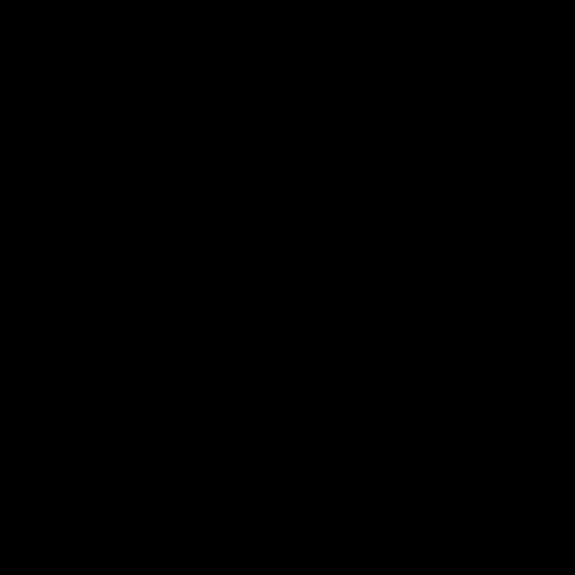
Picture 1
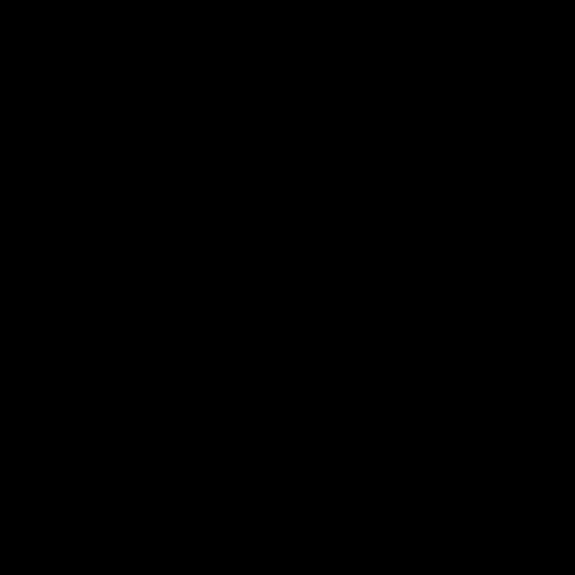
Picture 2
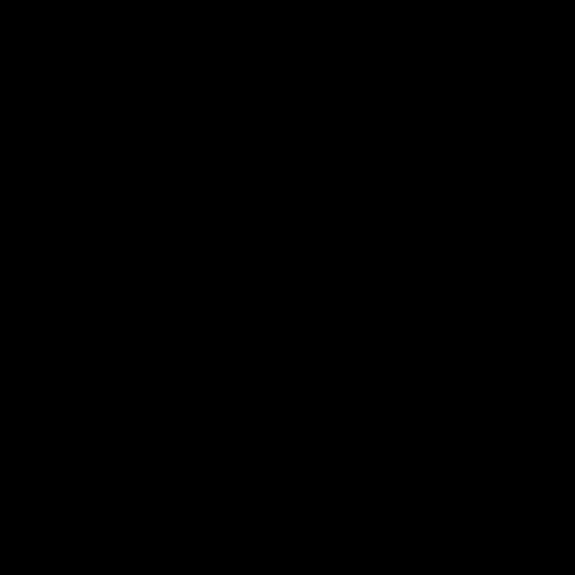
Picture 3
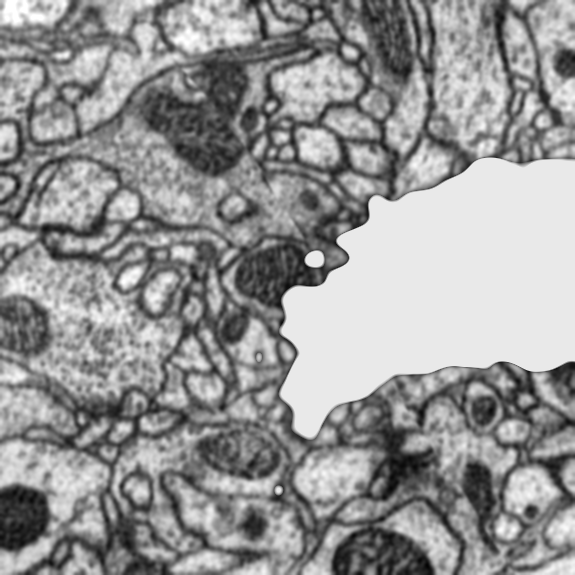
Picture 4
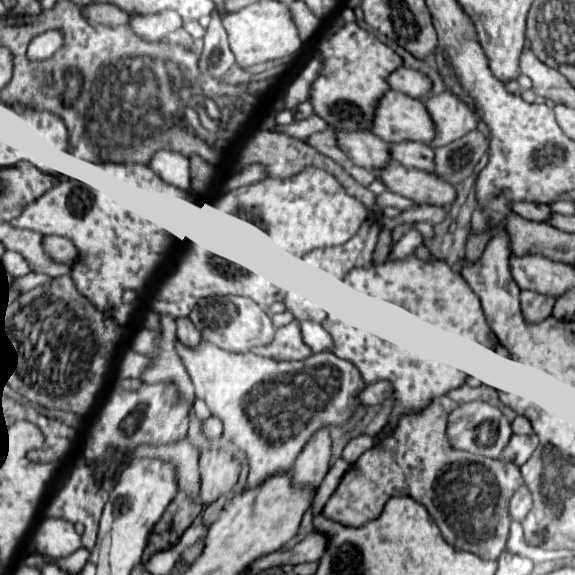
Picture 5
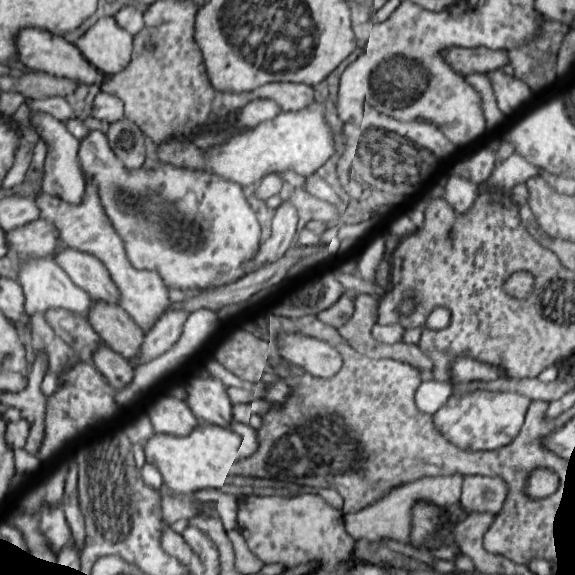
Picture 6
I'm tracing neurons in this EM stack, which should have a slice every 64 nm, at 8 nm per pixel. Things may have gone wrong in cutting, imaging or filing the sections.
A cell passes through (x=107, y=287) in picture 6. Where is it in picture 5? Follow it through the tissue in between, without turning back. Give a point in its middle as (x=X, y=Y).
(x=538, y=273)

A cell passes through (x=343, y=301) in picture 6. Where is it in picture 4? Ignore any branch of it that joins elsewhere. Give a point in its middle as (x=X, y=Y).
(x=228, y=257)

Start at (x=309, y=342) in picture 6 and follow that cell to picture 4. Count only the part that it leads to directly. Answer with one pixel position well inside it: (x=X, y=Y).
(x=235, y=207)

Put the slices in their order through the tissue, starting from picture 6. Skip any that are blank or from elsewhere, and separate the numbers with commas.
6, 4, 5

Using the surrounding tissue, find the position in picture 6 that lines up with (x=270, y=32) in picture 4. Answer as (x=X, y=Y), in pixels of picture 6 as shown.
(x=232, y=496)

